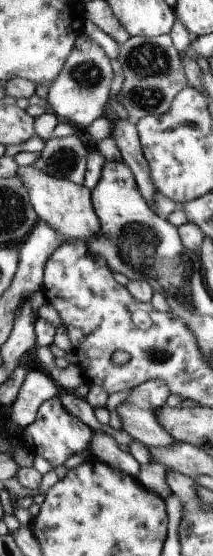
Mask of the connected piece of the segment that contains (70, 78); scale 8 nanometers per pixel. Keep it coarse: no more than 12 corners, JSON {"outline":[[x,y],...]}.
{"outline":[[81,35],[48,92],[49,109],[78,128],[105,117],[115,73]]}

